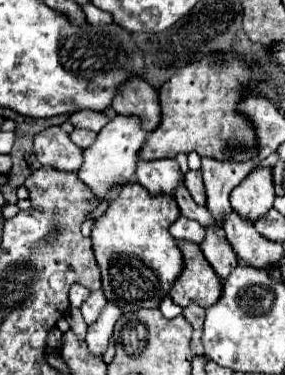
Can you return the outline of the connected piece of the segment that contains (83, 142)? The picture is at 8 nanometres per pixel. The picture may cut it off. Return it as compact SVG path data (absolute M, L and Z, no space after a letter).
M73 130L71 134L69 134L69 138L79 146L79 148L89 148L93 142L95 142L95 136L97 134L91 134L89 130L85 132L85 130Z

